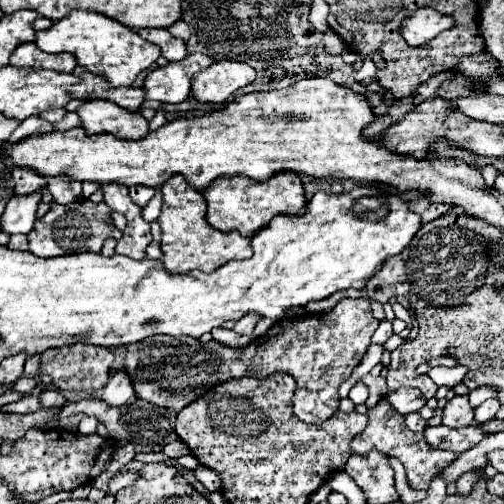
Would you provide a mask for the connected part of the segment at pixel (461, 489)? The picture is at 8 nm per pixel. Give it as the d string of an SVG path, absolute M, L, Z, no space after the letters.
M468 471L468 473L460 475L460 477L458 477L458 481L456 481L458 493L460 493L460 495L468 495L470 487L472 487L472 485L474 485L478 479L480 479L480 477L476 475L476 471Z

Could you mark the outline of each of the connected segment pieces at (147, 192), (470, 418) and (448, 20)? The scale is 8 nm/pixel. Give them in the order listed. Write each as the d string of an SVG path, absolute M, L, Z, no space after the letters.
M142 185L130 187L130 197L138 207L144 207L152 199L154 193L156 193L156 189L150 189L150 187L142 187Z
M454 395L448 399L442 411L442 423L446 427L466 427L474 423L474 409L468 403L468 395Z
M422 7L402 21L400 33L410 47L420 47L422 43L428 43L430 39L452 27L454 19L450 15L442 15L430 7Z

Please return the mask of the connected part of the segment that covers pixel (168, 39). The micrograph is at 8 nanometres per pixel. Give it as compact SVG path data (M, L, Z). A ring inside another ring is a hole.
M140 29L140 37L150 43L156 43L162 51L162 57L168 61L180 61L186 57L186 43L172 37L166 29Z

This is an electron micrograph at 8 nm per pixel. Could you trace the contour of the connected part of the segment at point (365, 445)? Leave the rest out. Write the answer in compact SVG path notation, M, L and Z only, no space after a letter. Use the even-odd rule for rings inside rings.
M380 399L372 409L368 409L368 425L360 435L352 439L350 449L352 453L358 453L358 455L364 455L376 449L390 457L396 457L406 467L406 479L412 489L426 489L432 477L436 475L436 469L447 467L457 458L455 453L430 447L424 439L424 433L410 431L404 425L404 415L400 415L386 399Z

